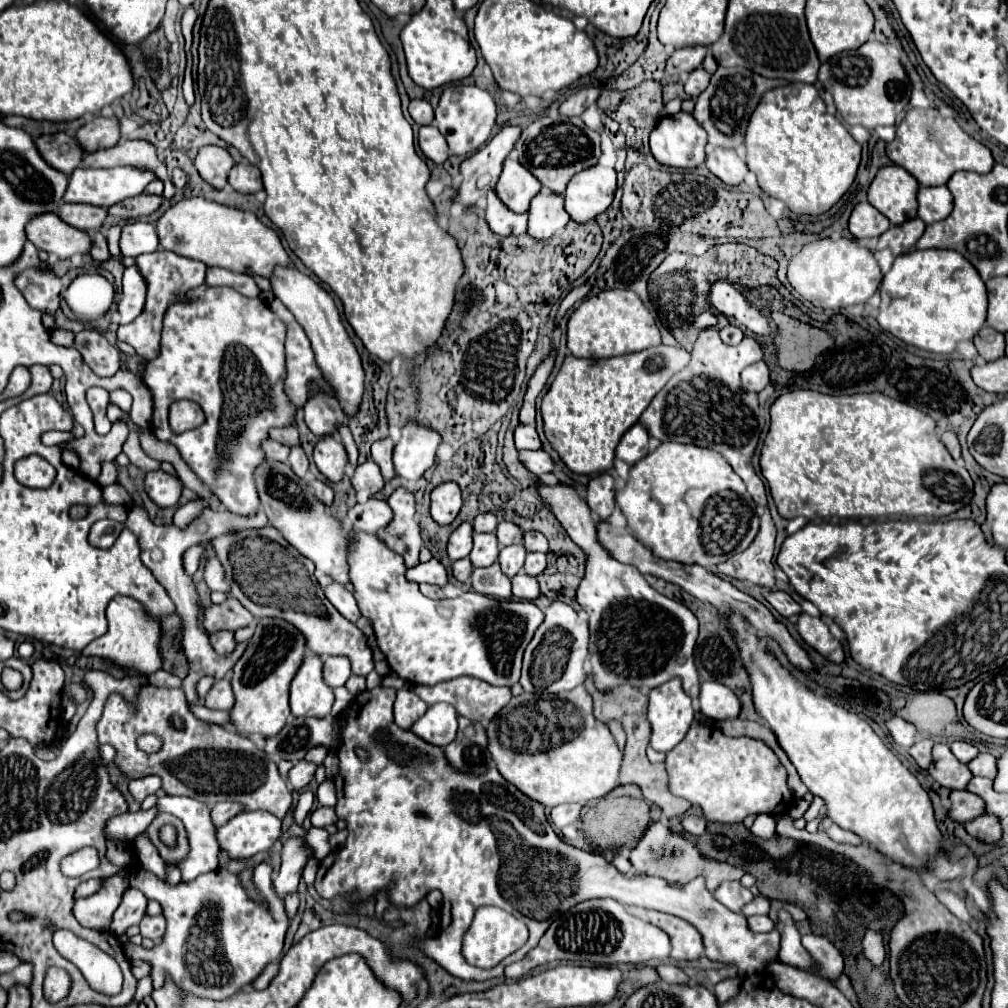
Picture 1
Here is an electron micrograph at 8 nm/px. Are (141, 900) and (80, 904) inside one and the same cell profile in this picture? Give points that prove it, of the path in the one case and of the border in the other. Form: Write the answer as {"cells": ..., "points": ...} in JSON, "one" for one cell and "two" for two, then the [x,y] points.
{"cells":"two","points":[[108,930],[113,915],[115,914],[117,907],[119,907],[119,905],[121,904],[122,896],[125,894],[125,891],[130,886]]}

